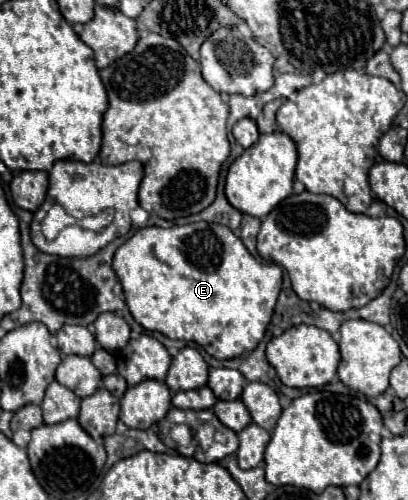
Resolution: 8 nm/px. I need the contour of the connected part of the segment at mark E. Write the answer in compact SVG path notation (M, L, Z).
M207 221L175 225L169 229L137 229L133 237L115 251L113 269L123 285L125 303L139 325L147 331L159 331L169 339L193 341L215 359L233 359L245 351L253 351L259 345L271 321L283 281L279 265L257 263L231 229Z

